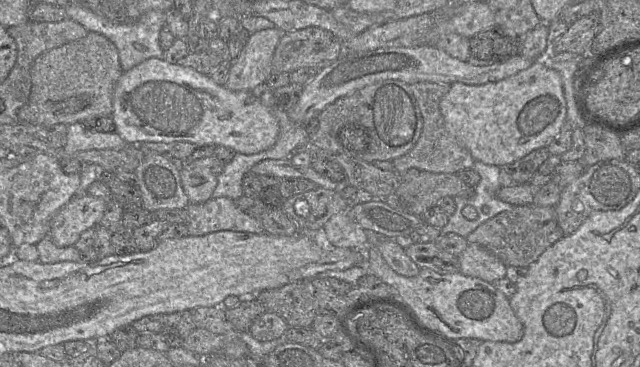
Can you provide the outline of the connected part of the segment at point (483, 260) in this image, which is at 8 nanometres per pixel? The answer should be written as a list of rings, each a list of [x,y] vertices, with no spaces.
[[[470,243],[458,256],[460,273],[480,278],[488,283],[504,278],[507,266],[489,250]]]

